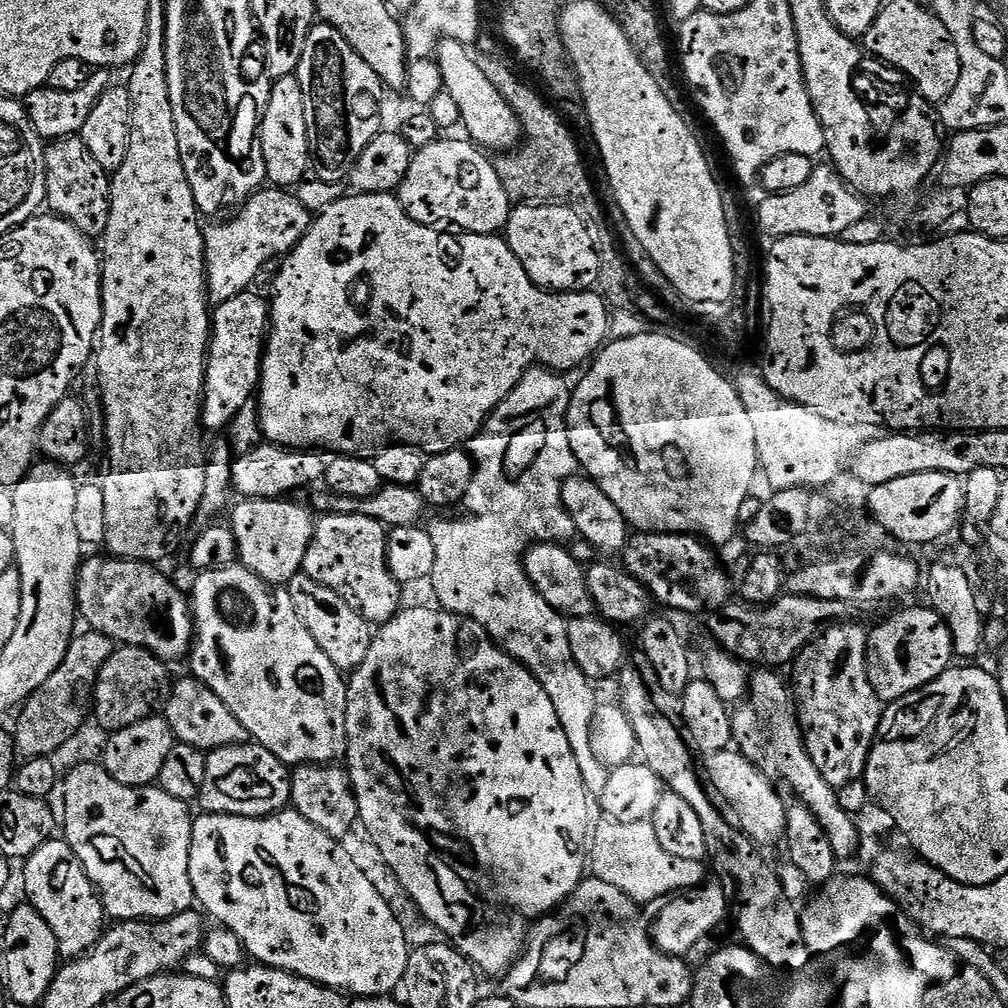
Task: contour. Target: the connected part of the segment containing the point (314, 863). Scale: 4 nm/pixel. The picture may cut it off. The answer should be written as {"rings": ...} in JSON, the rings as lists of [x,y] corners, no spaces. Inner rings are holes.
{"rings":[[[295,810],[278,812],[263,820],[248,820],[244,816],[222,816],[219,814],[200,814],[192,821],[192,845],[190,846],[190,882],[194,886],[195,903],[200,904],[213,916],[219,927],[227,928],[240,939],[243,949],[253,961],[277,972],[289,972],[292,976],[320,984],[323,988],[333,988],[335,992],[343,992],[352,998],[388,998],[392,992],[401,987],[406,974],[406,962],[410,951],[408,936],[400,925],[398,917],[392,913],[384,896],[372,885],[372,880],[340,849],[341,845],[331,836],[318,830],[310,822],[302,818]]]}

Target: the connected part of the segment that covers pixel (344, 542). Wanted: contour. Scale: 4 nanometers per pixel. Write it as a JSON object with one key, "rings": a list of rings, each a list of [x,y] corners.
{"rings":[[[332,514],[315,525],[312,541],[306,550],[303,575],[334,590],[373,626],[383,626],[401,611],[401,585],[388,570],[388,538],[385,525],[365,516]]]}

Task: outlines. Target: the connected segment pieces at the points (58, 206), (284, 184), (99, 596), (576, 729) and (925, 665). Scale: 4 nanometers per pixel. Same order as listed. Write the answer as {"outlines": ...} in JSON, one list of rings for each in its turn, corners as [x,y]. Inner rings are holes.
{"outlines":[[[[69,138],[53,143],[52,148],[43,153],[44,177],[46,178],[47,211],[53,216],[73,224],[74,227],[89,238],[103,237],[108,225],[108,212],[112,208],[110,199],[112,186],[109,173],[89,154],[84,141]]],[[[295,75],[281,76],[275,81],[268,105],[263,105],[260,131],[258,133],[258,152],[264,162],[264,175],[269,185],[281,190],[291,189],[308,172],[310,149],[308,146],[308,127],[306,110],[302,98],[302,86]]],[[[88,558],[81,563],[76,578],[76,602],[81,617],[88,619],[87,627],[93,632],[108,636],[120,646],[140,648],[155,656],[161,664],[173,666],[179,660],[187,661],[194,647],[194,621],[190,600],[159,572],[159,567],[134,560],[108,558],[103,564],[100,558]]],[[[554,408],[552,412],[554,412],[552,422],[548,424],[548,432],[546,432],[546,448],[542,456],[538,458],[538,462],[534,464],[534,468],[526,474],[530,480],[525,479],[520,482],[516,486],[518,490],[516,496],[508,498],[508,508],[490,506],[490,510],[486,513],[476,516],[476,522],[470,522],[470,514],[464,514],[459,517],[459,520],[436,520],[432,525],[427,525],[426,531],[434,544],[434,570],[430,577],[430,585],[432,584],[433,590],[436,591],[437,602],[435,603],[443,611],[457,618],[469,616],[470,619],[477,620],[496,639],[493,641],[503,648],[513,660],[520,661],[533,673],[538,674],[544,688],[552,688],[552,692],[556,692],[556,700],[560,700],[558,718],[564,716],[564,721],[560,725],[564,728],[574,758],[578,762],[578,770],[580,777],[584,779],[584,787],[588,790],[592,788],[596,790],[605,781],[606,769],[598,762],[598,758],[594,758],[590,750],[590,726],[598,707],[597,701],[592,701],[593,685],[572,661],[572,651],[568,645],[568,624],[565,617],[557,615],[557,612],[536,593],[536,587],[528,581],[528,575],[524,572],[524,554],[532,545],[564,542],[567,536],[577,535],[574,522],[560,502],[562,486],[578,472],[576,455],[570,446],[568,437],[566,419],[568,408]],[[480,517],[484,519],[484,536],[478,526]]],[[[931,606],[904,608],[868,637],[868,677],[881,702],[891,702],[926,686],[948,671],[954,660],[952,634]]]]}

